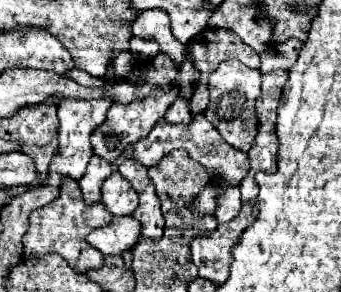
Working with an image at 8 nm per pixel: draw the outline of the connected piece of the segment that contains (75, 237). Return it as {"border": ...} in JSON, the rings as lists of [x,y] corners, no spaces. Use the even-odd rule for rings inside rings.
{"border":[[[64,182],[60,196],[50,206],[38,208],[30,214],[30,228],[24,236],[24,254],[26,256],[44,256],[44,254],[56,252],[78,272],[88,272],[92,268],[100,268],[104,256],[86,242],[86,234],[108,224],[108,220],[112,220],[112,218],[108,216],[108,210],[102,204],[86,206],[82,198],[72,198],[66,192],[66,182]]]}

